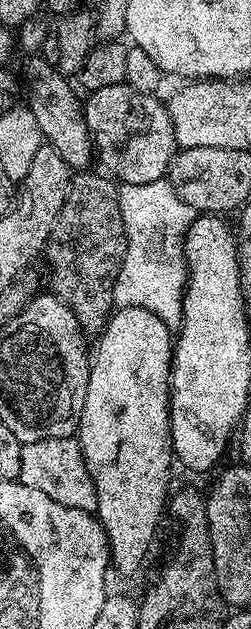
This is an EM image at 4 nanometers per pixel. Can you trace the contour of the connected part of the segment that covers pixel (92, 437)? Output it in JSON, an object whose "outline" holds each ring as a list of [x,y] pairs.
{"outline":[[[117,308],[110,315],[105,328],[96,337],[97,349],[94,347],[91,352],[91,363],[89,366],[89,381],[87,382],[87,398],[83,406],[81,420],[77,423],[75,439],[79,442],[83,462],[89,471],[91,482],[97,491],[97,506],[95,515],[105,528],[105,533],[109,539],[109,558],[114,569],[117,568],[123,575],[129,576],[132,572],[137,572],[141,568],[141,563],[145,560],[145,555],[149,552],[149,547],[153,544],[153,535],[157,532],[157,523],[161,520],[161,512],[166,511],[167,501],[171,495],[169,488],[169,467],[175,464],[173,455],[173,443],[171,442],[171,430],[169,429],[169,375],[173,369],[173,345],[175,343],[174,333],[162,322],[151,310],[142,308]]]}

